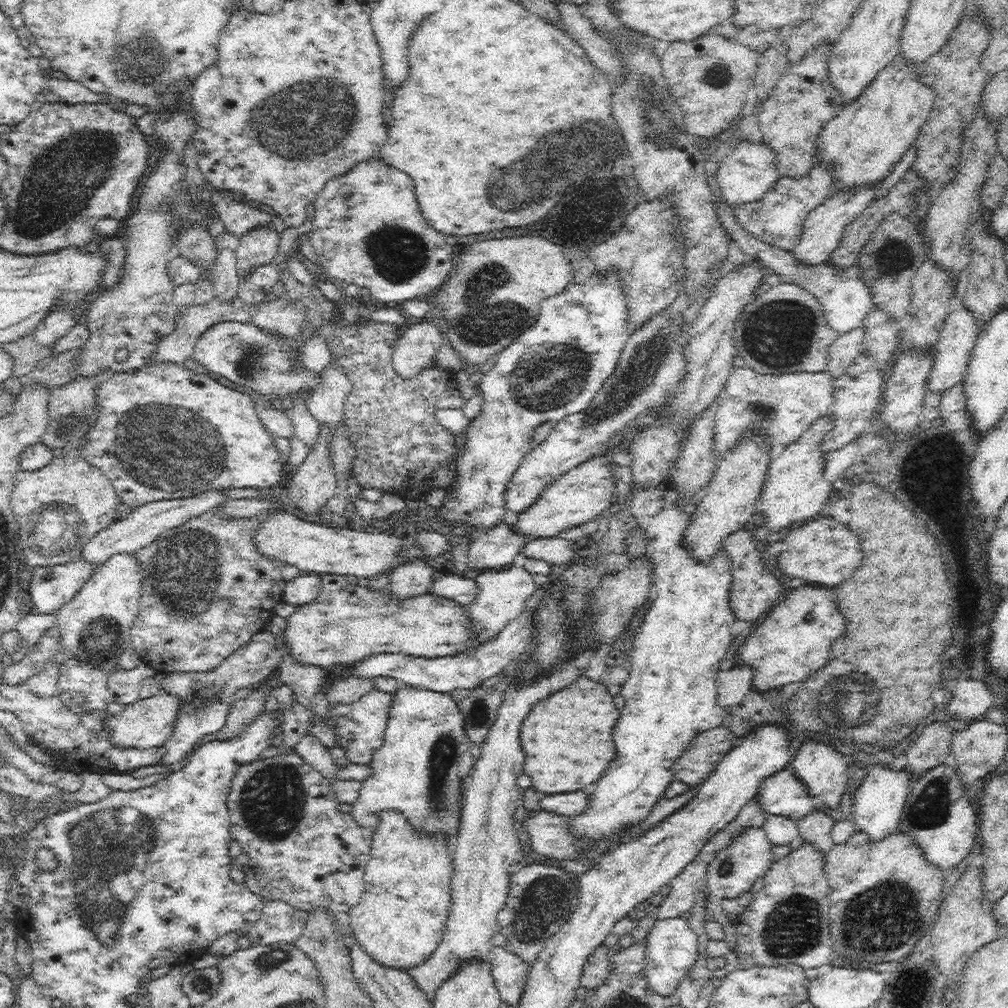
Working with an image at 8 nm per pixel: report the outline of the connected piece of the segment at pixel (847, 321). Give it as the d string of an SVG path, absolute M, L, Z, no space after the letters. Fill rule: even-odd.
M729 204L717 206L717 212L720 222L730 232L730 236L736 240L746 257L755 256L759 258L766 267L772 267L786 283L793 283L808 290L822 302L830 327L838 330L840 334L844 334L852 328L863 326L868 312L871 312L876 305L872 286L868 285L867 280L864 280L862 267L859 263L848 266L848 268L840 268L837 262L830 258L830 260L824 260L824 262L818 262L818 264L808 264L800 260L793 251L772 246L754 238L754 236L749 236L732 219L734 215L732 215L732 209L730 209Z

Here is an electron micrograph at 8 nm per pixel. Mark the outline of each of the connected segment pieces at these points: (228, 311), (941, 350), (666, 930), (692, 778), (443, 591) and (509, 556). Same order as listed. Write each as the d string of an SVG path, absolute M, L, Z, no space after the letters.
M236 294L228 299L222 299L218 295L214 295L214 298L206 304L194 304L184 308L181 308L180 316L178 318L178 328L176 332L168 335L160 344L158 348L158 354L156 354L156 361L171 361L176 364L183 364L189 359L193 359L193 351L195 348L195 342L199 336L204 333L208 328L211 328L214 324L221 321L240 321L242 323L250 323L253 321L256 312L258 312L259 305L252 305L246 303L240 295Z
M963 306L959 310L954 310L946 318L944 329L942 329L938 344L935 346L935 358L929 376L929 389L942 392L965 378L974 345L984 326L974 317L974 314L972 309Z
M675 917L658 919L647 936L646 974L649 988L658 994L672 994L681 982L684 974L696 962L698 952L698 936L690 928L688 920Z
M722 725L692 736L671 767L673 781L700 785L733 746L736 736Z
M437 574L428 589L428 596L442 597L456 604L468 606L478 589L472 580L472 576L459 577L456 574Z
M500 523L496 528L473 536L467 549L471 572L498 569L512 564L524 543L532 537L524 534L516 524Z

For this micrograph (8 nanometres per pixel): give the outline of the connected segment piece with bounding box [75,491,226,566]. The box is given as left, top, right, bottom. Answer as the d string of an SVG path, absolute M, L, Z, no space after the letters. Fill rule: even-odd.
M208 491L193 497L172 500L164 499L139 506L132 511L128 518L113 522L111 525L108 525L108 528L100 530L100 532L96 532L94 536L88 538L82 544L75 560L84 561L84 563L94 566L108 560L110 556L117 553L135 553L137 550L148 546L159 534L186 524L191 518L204 514L206 510L210 510L212 506L216 506L216 504L220 504L223 501L226 501L226 499L221 491Z

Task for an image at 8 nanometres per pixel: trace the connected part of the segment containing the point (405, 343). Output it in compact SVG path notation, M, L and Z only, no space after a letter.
M424 321L399 334L391 355L393 370L398 377L410 380L431 368L435 355L445 342L439 326L438 321L431 324Z

